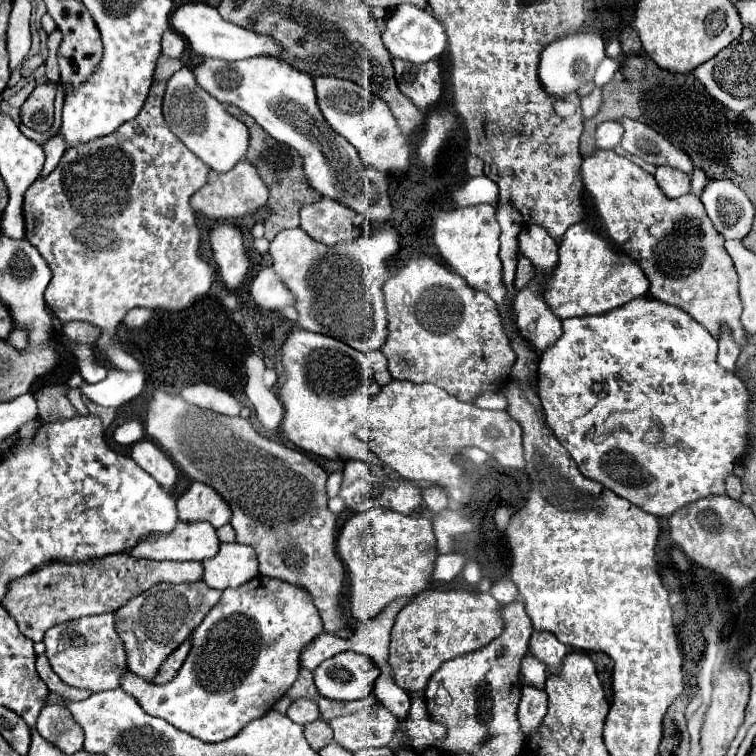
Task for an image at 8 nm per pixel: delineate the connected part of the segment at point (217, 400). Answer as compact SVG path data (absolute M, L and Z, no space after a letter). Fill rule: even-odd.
M212 383L188 385L180 391L180 395L192 405L216 411L220 415L238 415L242 409L242 405L236 401L236 397L232 393L228 393L226 389L216 387Z

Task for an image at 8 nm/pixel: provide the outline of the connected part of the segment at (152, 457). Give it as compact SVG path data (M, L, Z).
M138 441L132 445L132 459L142 467L146 469L164 489L170 489L176 479L178 479L178 471L172 463L172 459L152 441Z

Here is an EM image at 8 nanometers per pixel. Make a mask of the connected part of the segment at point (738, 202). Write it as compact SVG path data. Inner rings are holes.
M710 179L702 191L700 201L704 203L706 213L712 219L716 231L722 233L724 239L742 239L750 231L754 221L754 205L746 197L746 193L736 187L736 183L726 179Z

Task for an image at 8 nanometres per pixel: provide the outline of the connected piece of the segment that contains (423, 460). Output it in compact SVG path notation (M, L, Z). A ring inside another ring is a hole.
M392 379L382 391L370 399L368 409L372 409L372 419L364 423L358 431L358 439L368 445L368 449L382 459L388 467L412 481L428 481L448 489L452 495L458 495L458 485L462 483L462 469L454 463L454 457L464 447L480 447L488 455L492 455L498 463L510 463L510 469L524 469L522 459L522 429L520 425L508 415L508 411L482 411L476 409L472 403L462 403L456 397L448 395L444 389L424 383L416 385L410 381L396 381Z

